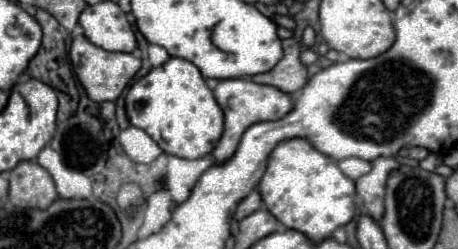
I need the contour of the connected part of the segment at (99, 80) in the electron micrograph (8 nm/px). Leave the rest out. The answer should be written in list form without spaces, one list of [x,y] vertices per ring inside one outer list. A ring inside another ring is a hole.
[[[76,36],[70,48],[70,60],[74,66],[74,72],[80,80],[80,84],[84,86],[88,98],[96,100],[96,102],[106,102],[106,100],[116,100],[122,90],[130,84],[130,80],[134,78],[134,74],[140,70],[140,58],[136,54],[128,54],[128,52],[108,52],[102,50],[94,44],[90,44],[90,40],[86,36]]]

